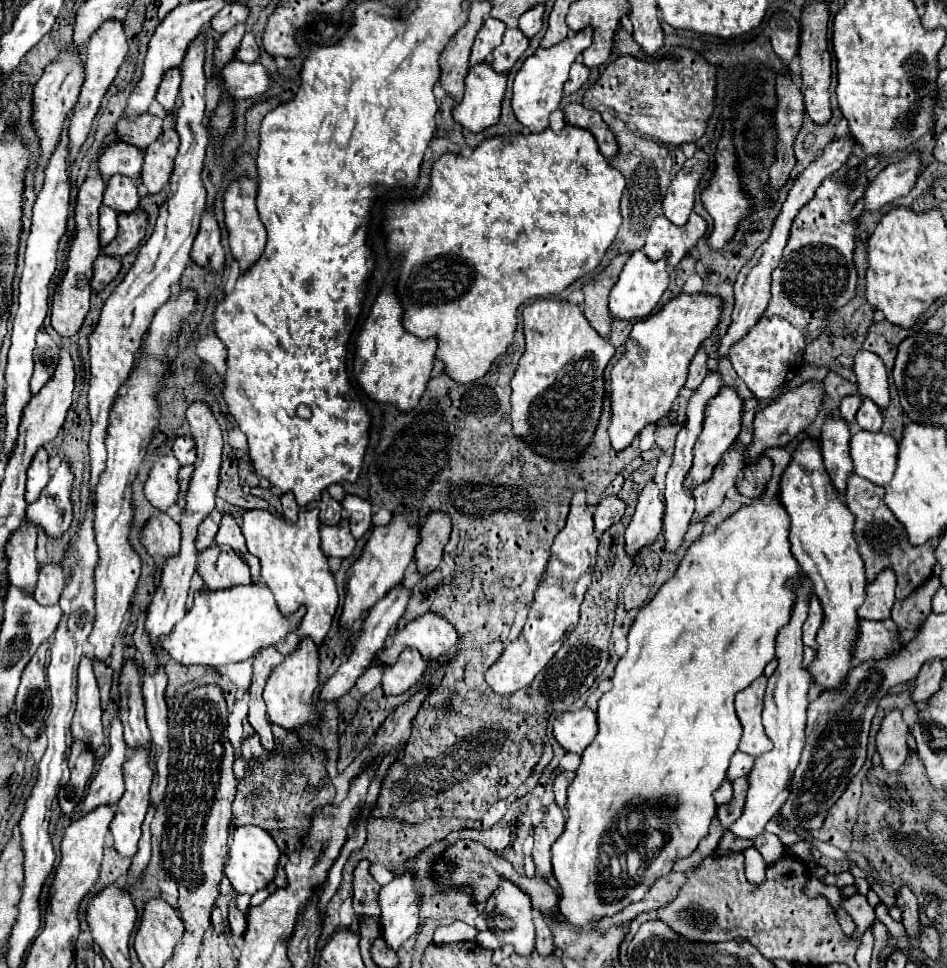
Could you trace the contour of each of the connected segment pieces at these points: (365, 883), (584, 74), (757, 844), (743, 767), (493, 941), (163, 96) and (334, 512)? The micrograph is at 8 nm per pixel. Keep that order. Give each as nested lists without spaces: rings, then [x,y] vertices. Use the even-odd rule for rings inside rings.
[[[363,859],[353,873],[353,909],[361,917],[379,917],[379,889],[381,885],[369,873],[369,861]]]
[[[575,61],[571,65],[571,73],[569,73],[569,79],[565,83],[565,93],[567,95],[575,93],[577,89],[581,89],[587,83],[587,79],[589,79],[589,69],[581,61]]]
[[[771,833],[753,839],[753,846],[761,853],[766,864],[773,863],[783,856],[784,846],[780,839]]]
[[[737,751],[737,753],[731,757],[731,765],[729,765],[729,769],[727,769],[727,779],[735,781],[735,779],[739,779],[739,777],[747,777],[749,769],[753,767],[753,761],[755,761],[755,757],[749,757],[747,753]]]
[[[491,931],[479,933],[479,935],[475,937],[475,941],[477,941],[479,945],[485,945],[485,949],[499,949],[499,941],[497,941],[497,937],[495,937]]]
[[[171,69],[169,73],[165,73],[157,91],[157,101],[169,115],[173,115],[177,107],[177,95],[179,95],[179,83],[181,83],[181,75],[177,71],[179,69]]]
[[[325,491],[321,501],[319,501],[319,519],[323,525],[337,525],[341,521],[341,503],[337,503],[335,499],[331,499],[331,495]]]

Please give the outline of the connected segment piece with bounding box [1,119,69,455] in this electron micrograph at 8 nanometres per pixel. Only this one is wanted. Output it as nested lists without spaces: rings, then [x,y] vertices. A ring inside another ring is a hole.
[[[69,119],[65,121],[63,125],[63,135],[61,135],[61,141],[55,149],[55,153],[51,155],[49,159],[49,165],[45,167],[45,183],[43,183],[43,189],[37,193],[37,201],[33,205],[33,217],[31,217],[31,231],[29,231],[29,237],[27,237],[27,249],[25,249],[25,269],[23,269],[23,275],[21,275],[21,281],[19,281],[19,309],[17,309],[17,315],[13,319],[13,331],[11,331],[11,349],[9,349],[9,363],[7,363],[7,371],[5,371],[5,381],[7,381],[7,389],[5,389],[5,437],[3,437],[3,443],[1,443],[1,449],[3,449],[3,455],[9,455],[15,447],[15,441],[17,441],[17,427],[19,427],[19,421],[21,421],[21,415],[23,415],[23,409],[25,405],[29,403],[29,397],[31,395],[31,389],[29,389],[29,377],[33,375],[33,349],[35,349],[35,335],[47,315],[47,297],[49,297],[49,281],[55,273],[55,267],[57,267],[57,243],[59,239],[63,237],[65,229],[67,229],[67,215],[69,215],[69,179],[67,179],[67,163],[65,163],[65,157],[67,157],[67,123]]]

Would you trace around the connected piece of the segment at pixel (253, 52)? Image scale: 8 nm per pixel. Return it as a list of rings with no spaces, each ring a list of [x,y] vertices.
[[[245,33],[241,45],[239,45],[239,51],[237,51],[237,59],[239,61],[245,61],[245,63],[255,63],[259,59],[259,45],[253,37],[253,33]]]

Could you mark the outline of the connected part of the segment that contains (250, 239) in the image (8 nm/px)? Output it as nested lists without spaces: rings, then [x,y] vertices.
[[[241,179],[239,183],[233,183],[225,193],[225,223],[229,229],[229,247],[241,267],[241,273],[245,273],[261,257],[265,249],[265,239],[267,239],[255,201],[257,201],[257,183],[249,179]]]

